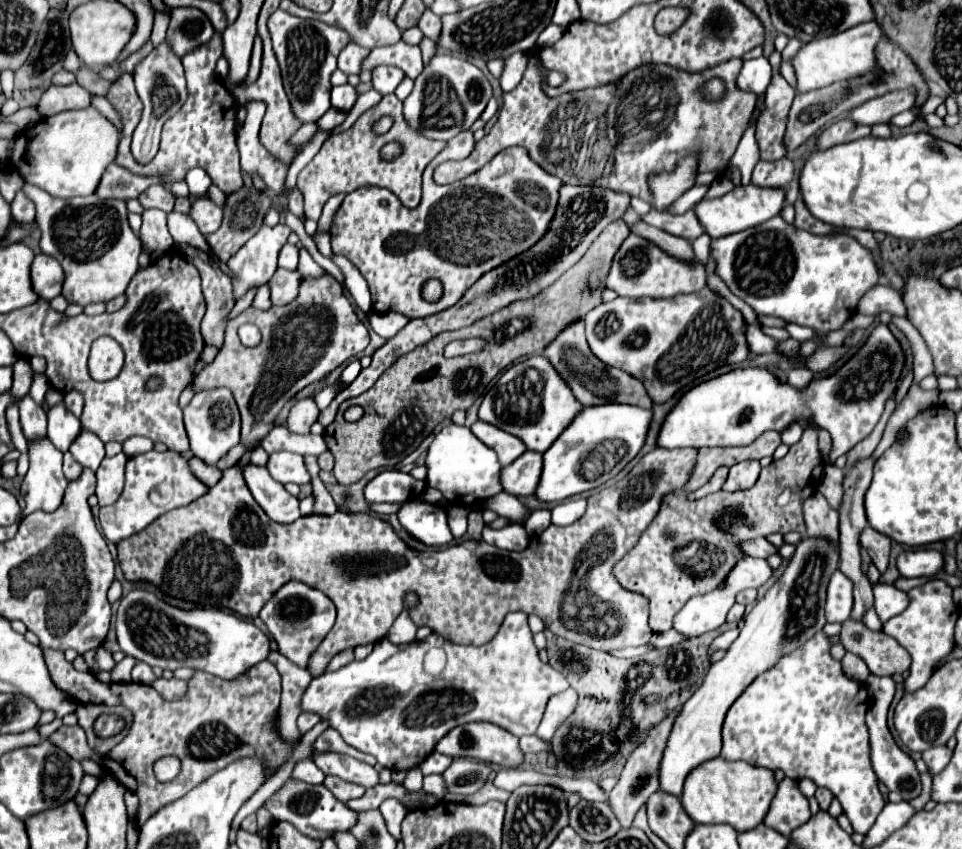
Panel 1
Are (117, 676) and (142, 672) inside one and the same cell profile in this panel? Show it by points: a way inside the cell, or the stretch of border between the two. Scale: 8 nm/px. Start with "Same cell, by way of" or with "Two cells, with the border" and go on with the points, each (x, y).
Two cells, with the border (131, 681), (132, 670), (138, 662)

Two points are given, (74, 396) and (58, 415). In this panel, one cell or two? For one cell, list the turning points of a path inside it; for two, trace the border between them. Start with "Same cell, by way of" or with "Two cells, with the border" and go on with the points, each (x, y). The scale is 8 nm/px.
Two cells, with the border (62, 400), (65, 402), (65, 405), (68, 407), (68, 410), (71, 410), (74, 413), (74, 416), (77, 416), (80, 419)

